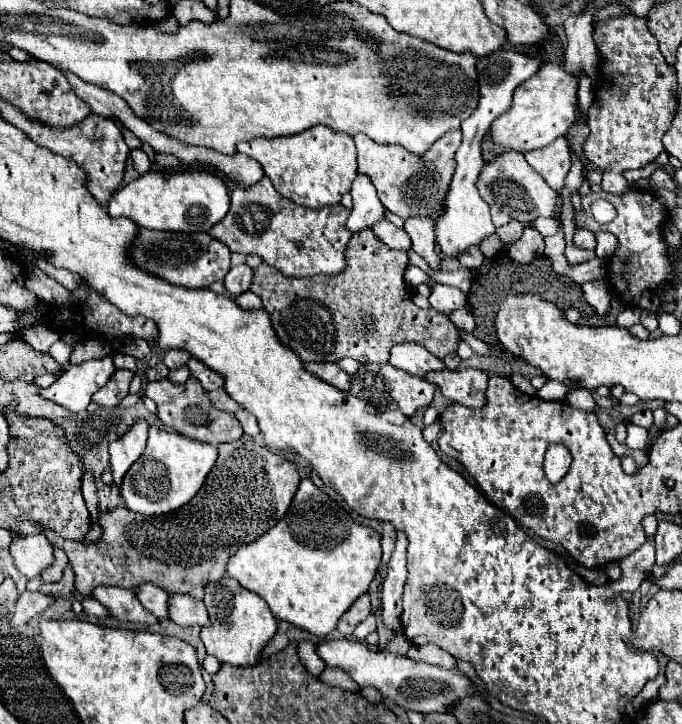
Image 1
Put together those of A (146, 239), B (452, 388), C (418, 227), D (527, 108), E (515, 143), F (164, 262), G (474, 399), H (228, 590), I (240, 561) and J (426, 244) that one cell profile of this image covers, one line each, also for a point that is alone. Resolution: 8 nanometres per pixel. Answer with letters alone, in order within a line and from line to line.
A F
B G
C J
D E
H
I

